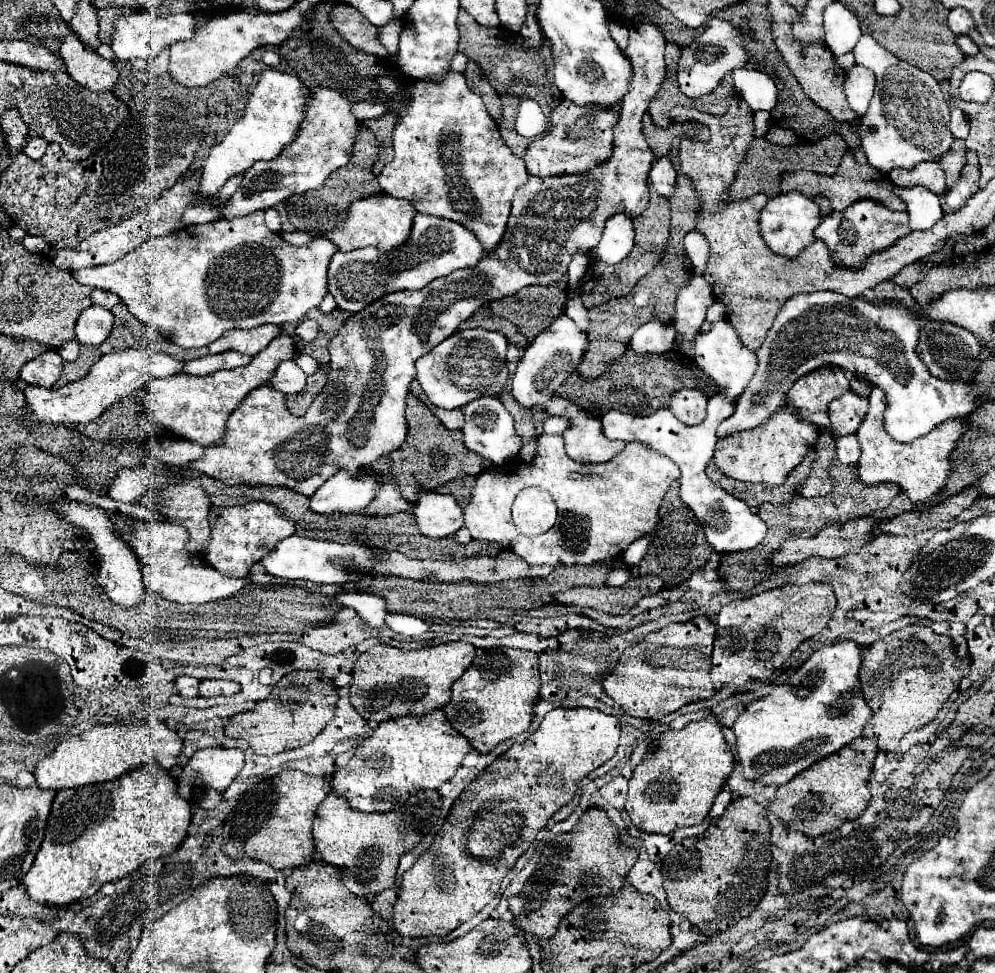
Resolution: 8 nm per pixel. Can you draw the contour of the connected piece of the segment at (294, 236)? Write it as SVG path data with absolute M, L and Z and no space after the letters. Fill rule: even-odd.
M280 232L280 236L286 240L286 242L290 242L290 244L294 244L294 246L308 246L314 238L310 236L310 234L306 234L306 232Z

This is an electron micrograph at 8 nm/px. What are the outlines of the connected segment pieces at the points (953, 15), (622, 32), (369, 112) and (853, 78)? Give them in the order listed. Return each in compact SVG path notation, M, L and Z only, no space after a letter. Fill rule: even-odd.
M954 8L948 16L948 26L954 34L968 34L974 28L974 20L966 8Z
M612 22L612 24L610 24L610 34L612 34L612 38L616 40L616 44L618 44L622 50L626 50L626 46L628 46L628 28Z
M360 102L354 104L354 116L358 122L364 122L368 118L378 118L382 116L386 110L386 106L382 102Z
M862 64L848 68L844 90L848 96L850 108L854 112L858 112L858 116L864 116L868 110L868 104L874 96L874 72Z

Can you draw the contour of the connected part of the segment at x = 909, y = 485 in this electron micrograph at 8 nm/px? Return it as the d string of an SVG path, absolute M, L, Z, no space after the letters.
M872 388L870 392L870 408L860 424L856 436L862 448L860 460L858 460L858 478L864 484L880 484L880 482L896 482L902 486L902 490L908 492L910 500L920 506L920 510L928 510L932 496L946 484L950 466L948 466L948 454L956 446L956 440L962 436L962 432L968 426L968 418L956 418L948 420L940 426L936 426L926 436L910 442L900 444L894 438L890 438L882 428L882 412L884 412L884 392L880 388Z

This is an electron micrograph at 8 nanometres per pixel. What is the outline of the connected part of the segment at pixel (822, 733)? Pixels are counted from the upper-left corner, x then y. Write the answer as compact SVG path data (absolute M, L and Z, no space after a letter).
M842 640L824 646L812 652L810 658L790 676L788 682L778 684L768 696L750 702L734 722L736 746L738 746L736 750L738 750L738 760L742 762L744 768L744 778L772 786L786 784L798 772L806 770L814 762L834 754L854 738L862 736L864 724L872 716L872 710L862 696L862 686L858 678L860 664L862 664L862 646L858 642Z

